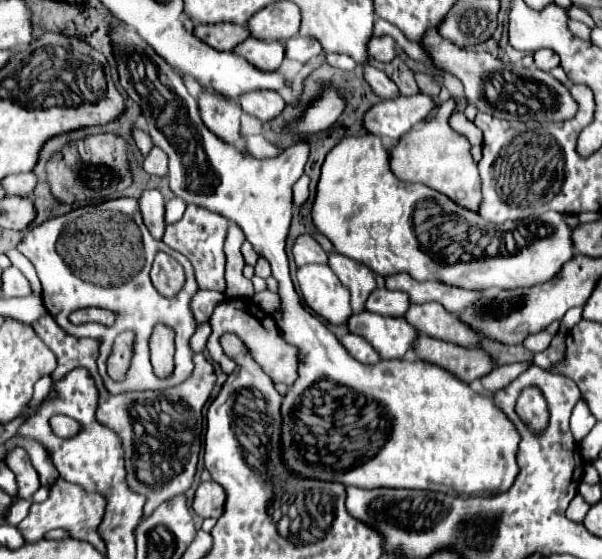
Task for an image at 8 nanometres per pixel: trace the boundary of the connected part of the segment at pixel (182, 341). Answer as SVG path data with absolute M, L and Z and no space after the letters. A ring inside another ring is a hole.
M113 199L99 205L81 207L77 211L71 211L63 217L55 217L41 227L29 229L23 237L23 241L17 247L29 261L35 265L39 281L43 285L43 303L47 311L53 315L53 319L71 335L75 337L93 337L101 339L101 351L99 351L99 373L105 381L105 389L111 393L127 393L135 389L143 391L155 391L155 389L169 389L179 383L183 383L191 371L193 371L193 351L189 349L189 339L195 333L197 325L189 309L189 301L195 295L197 281L193 275L193 265L189 259L171 247L167 247L163 241L155 241L145 227L139 211L139 203L135 199ZM165 251L173 259L177 259L185 269L185 285L175 297L163 297L157 293L157 289L151 283L149 271L153 265L153 257ZM79 305L95 305L103 309L111 309L117 313L117 321L111 327L99 325L99 323L85 323L85 325L73 325L69 321L69 315L79 309ZM155 323L165 323L175 329L175 373L169 379L157 379L149 361L149 337L153 333ZM123 331L135 331L135 355L133 355L133 367L127 371L125 381L113 381L107 375L107 359L111 355L115 337Z

